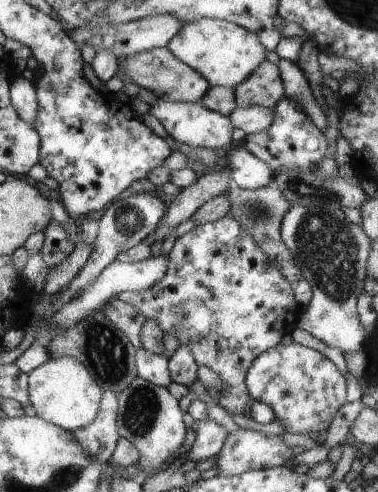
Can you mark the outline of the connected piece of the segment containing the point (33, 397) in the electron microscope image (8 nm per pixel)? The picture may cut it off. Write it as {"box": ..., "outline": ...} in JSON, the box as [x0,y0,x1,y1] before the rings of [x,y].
{"box":[27,356,103,433],"outline":[[[69,356],[51,358],[37,369],[30,371],[27,374],[27,381],[33,415],[48,421],[49,424],[70,433],[90,424],[97,417],[103,397],[102,389],[96,384],[85,365],[75,358]]]}

